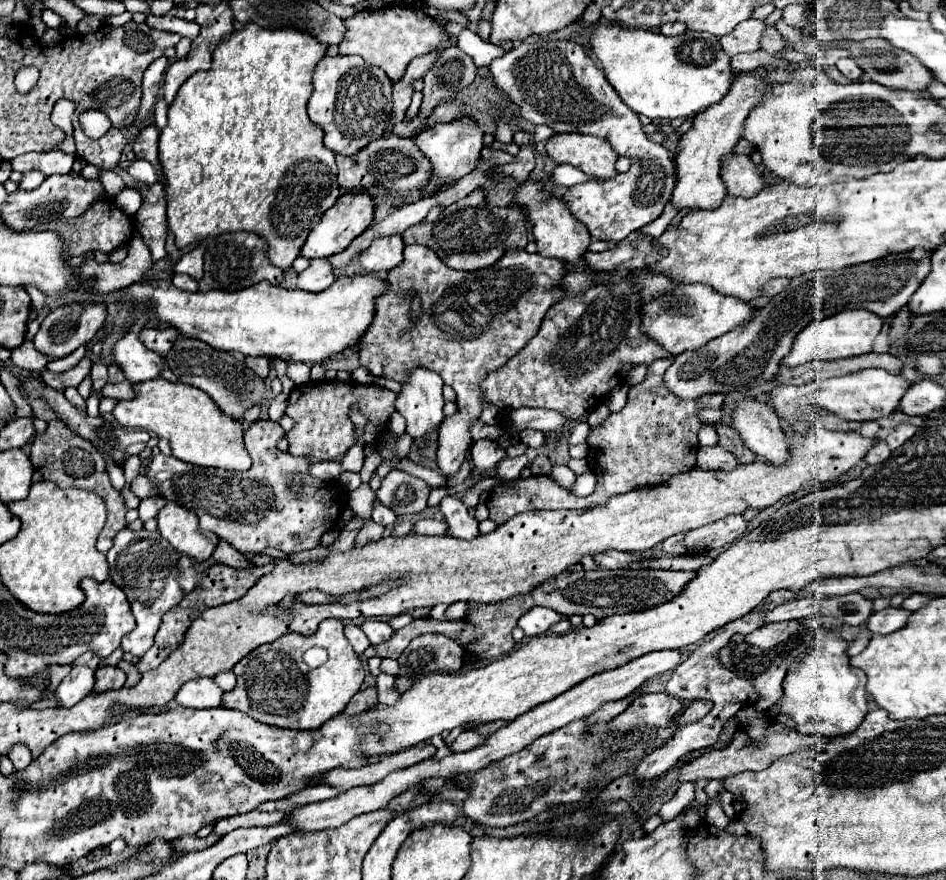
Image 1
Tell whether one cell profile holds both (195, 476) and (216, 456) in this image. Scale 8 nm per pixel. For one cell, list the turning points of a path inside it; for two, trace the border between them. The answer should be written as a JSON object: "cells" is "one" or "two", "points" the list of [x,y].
{"cells":"two","points":[[172,456],[185,461],[185,463],[192,463],[201,467],[245,472],[250,469],[252,459],[244,446],[244,432]]}

